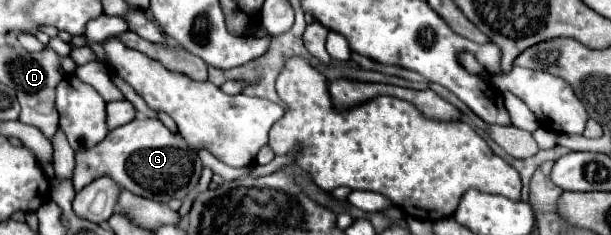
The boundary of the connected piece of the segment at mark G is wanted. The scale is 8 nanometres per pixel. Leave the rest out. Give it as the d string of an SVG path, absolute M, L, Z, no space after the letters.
M134 119L118 129L112 129L96 147L76 153L72 183L74 189L80 191L96 177L108 175L122 185L122 189L130 189L130 193L138 197L168 203L170 199L184 201L188 195L192 195L198 187L200 173L200 157L186 145L180 133L172 133L160 119Z

